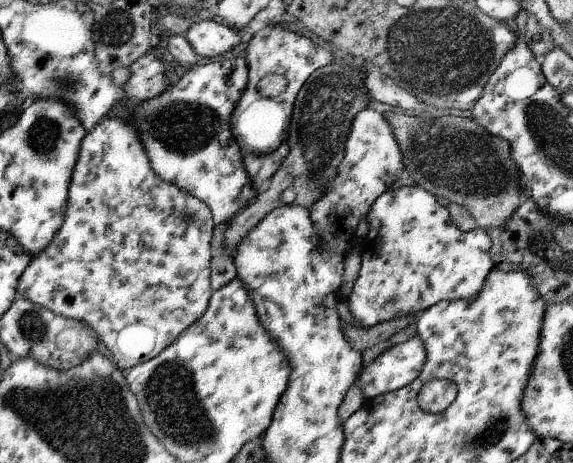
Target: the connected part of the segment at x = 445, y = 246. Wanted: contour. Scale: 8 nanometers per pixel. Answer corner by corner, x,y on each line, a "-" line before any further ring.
406,182
388,189
368,215
370,229
360,243
361,269
347,301
360,327
408,317
440,301
475,299
494,270
492,240
482,227
460,230
449,210
421,186

